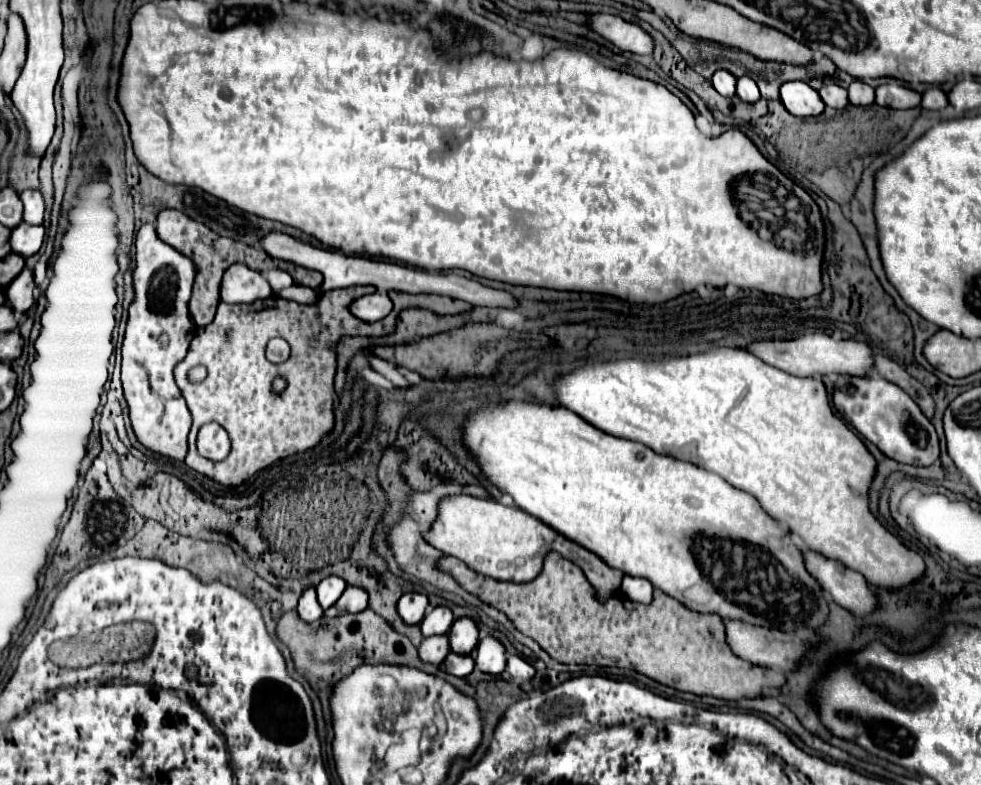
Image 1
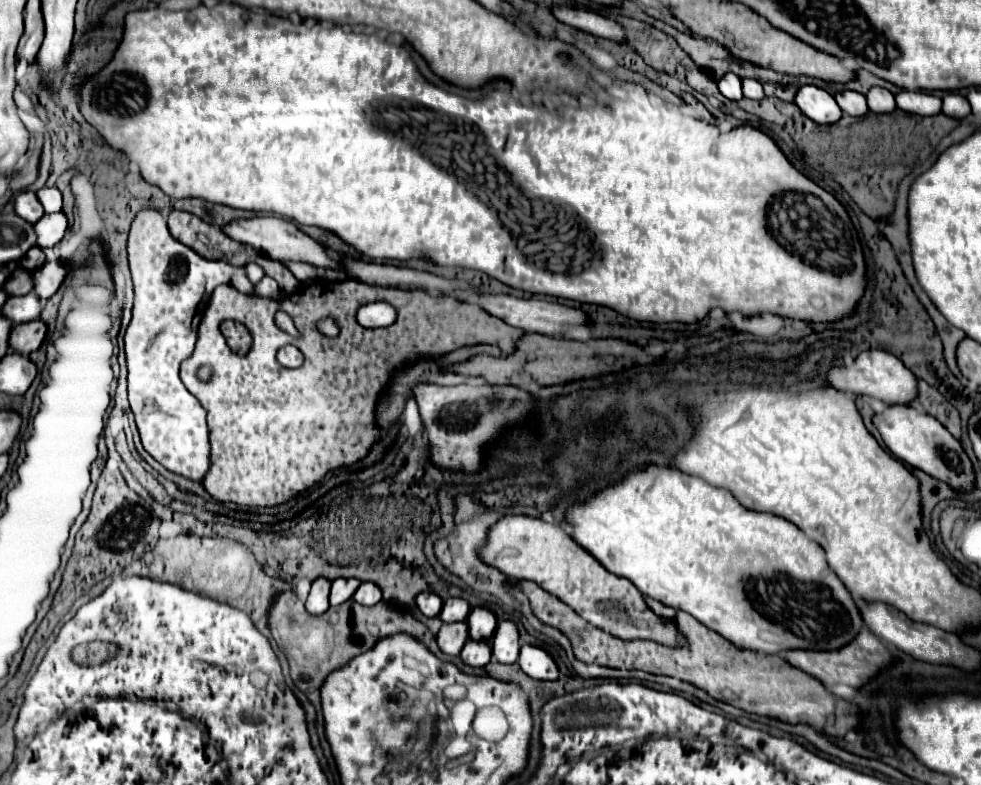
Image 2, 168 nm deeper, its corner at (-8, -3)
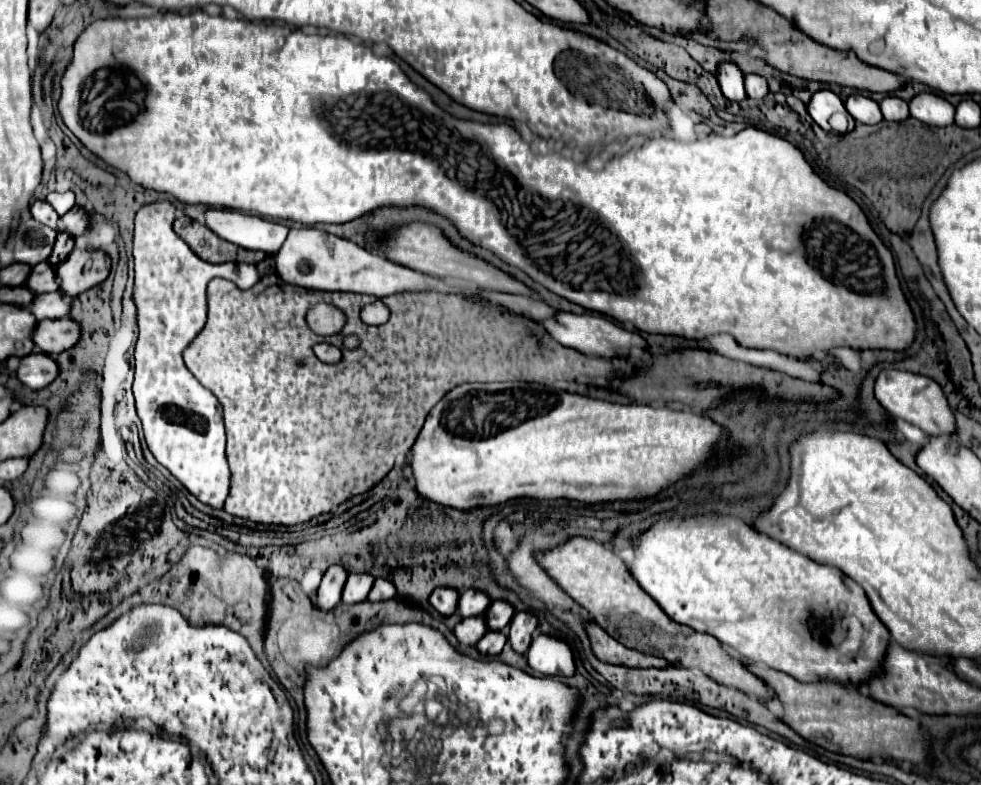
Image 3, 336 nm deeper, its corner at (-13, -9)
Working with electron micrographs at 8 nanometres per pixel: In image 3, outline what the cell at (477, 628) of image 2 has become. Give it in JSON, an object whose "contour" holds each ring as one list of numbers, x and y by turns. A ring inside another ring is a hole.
{"contour":[[493,601,489,605,489,609,485,611,485,619,487,619,487,625,489,629,493,631,501,631,509,625,513,617,513,607,507,603,507,601]]}

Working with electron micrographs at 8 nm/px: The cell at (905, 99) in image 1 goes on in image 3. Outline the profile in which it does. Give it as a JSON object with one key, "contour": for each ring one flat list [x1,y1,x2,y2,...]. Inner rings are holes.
{"contour":[[919,93,911,99,911,117,927,125,951,125,955,121,955,107,935,93]]}

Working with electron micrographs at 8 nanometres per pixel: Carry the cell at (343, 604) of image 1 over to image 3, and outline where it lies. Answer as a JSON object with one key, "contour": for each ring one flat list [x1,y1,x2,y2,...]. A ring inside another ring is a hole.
{"contour":[[375,579,373,589,369,593,369,601,385,601,395,597,395,585,391,585,391,581,387,579]]}

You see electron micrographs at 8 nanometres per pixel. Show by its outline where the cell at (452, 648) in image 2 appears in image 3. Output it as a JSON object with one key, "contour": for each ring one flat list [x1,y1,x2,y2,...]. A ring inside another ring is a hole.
{"contour":[[467,617,453,631,461,643,475,645,489,629,487,629,487,623,483,621,483,617]]}

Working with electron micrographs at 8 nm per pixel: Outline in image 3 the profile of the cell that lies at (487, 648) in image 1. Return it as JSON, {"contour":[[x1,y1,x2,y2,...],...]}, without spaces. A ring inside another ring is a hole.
{"contour":[[521,611,517,613,511,623,509,623,509,645,517,651,517,653,527,653,529,645,531,645,531,635,537,629,537,617,529,611]]}

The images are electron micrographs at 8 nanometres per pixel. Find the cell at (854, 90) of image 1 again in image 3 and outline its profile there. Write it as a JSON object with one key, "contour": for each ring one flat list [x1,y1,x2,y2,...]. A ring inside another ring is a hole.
{"contour":[[887,95,881,101,881,113,887,121,905,121,909,117,909,103,897,95]]}

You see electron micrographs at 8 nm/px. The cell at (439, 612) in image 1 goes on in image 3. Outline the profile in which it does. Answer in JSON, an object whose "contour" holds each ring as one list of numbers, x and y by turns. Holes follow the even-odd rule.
{"contour":[[467,589,459,597,459,607,457,613,461,617,473,617,473,615,483,615,487,611,487,605,491,605,491,599,487,593,479,589]]}

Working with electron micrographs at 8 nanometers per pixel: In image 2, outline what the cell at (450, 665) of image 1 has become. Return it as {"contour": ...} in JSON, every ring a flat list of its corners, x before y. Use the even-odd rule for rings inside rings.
{"contour":[[466,641,460,659,468,667,484,667,486,663,490,663,490,647,486,645,486,641]]}

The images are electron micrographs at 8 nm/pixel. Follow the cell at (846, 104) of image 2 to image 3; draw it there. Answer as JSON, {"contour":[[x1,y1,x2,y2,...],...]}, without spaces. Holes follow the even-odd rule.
{"contour":[[853,93,847,101,845,101,845,107,849,111,849,115,859,121,859,123,865,123,865,125,877,125,883,115,881,115,881,109,879,109,879,103,875,103,873,99,861,95,861,93]]}

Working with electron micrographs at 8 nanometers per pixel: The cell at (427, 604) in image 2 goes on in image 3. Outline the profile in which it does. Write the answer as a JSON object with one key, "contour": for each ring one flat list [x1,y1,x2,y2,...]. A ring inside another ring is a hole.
{"contour":[[435,589,435,593,431,593,429,601,441,615,453,615,457,611,459,593,457,593,457,589]]}

